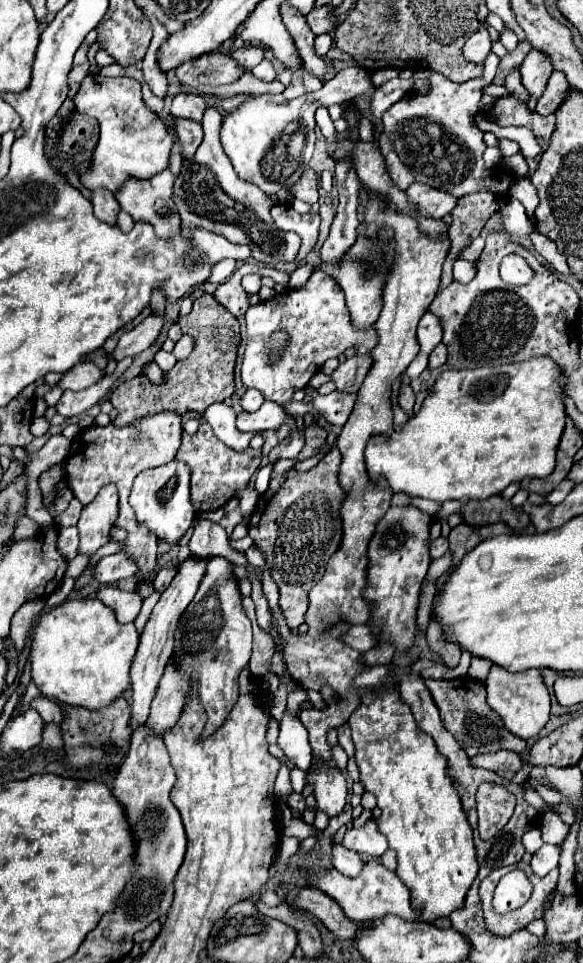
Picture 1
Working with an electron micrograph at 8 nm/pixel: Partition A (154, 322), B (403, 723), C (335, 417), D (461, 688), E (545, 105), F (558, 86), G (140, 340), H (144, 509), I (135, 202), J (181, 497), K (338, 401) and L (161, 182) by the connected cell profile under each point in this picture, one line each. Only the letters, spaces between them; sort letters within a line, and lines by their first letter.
A G
B
C K
D
E F
H J
I L

